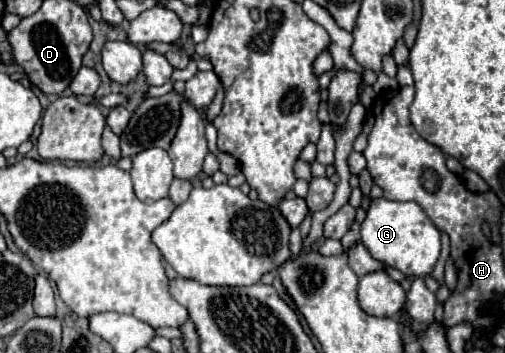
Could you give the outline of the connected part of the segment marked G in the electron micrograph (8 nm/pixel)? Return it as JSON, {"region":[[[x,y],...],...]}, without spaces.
{"region":[[[372,200],[360,234],[364,246],[376,260],[382,260],[386,266],[392,266],[406,276],[428,276],[440,258],[440,232],[416,202]]]}

